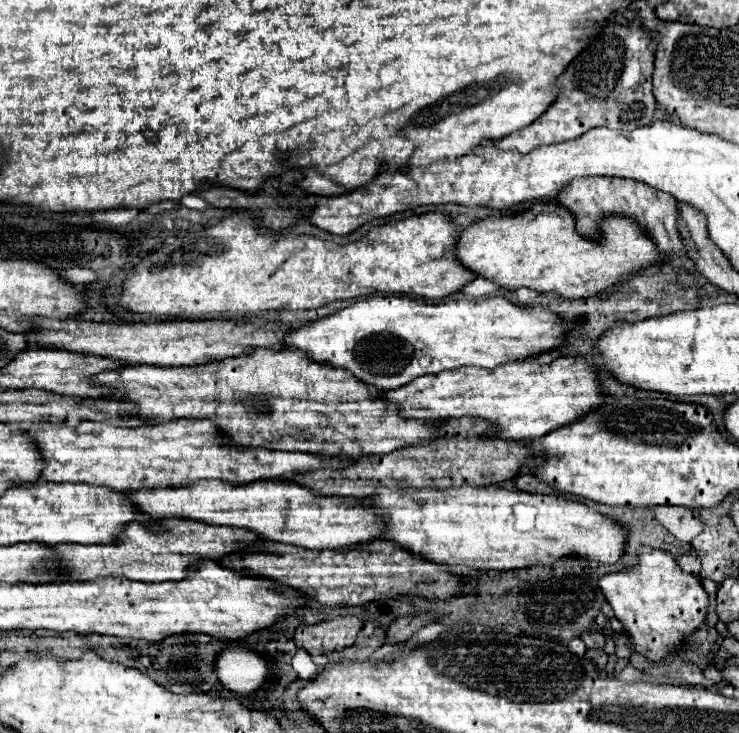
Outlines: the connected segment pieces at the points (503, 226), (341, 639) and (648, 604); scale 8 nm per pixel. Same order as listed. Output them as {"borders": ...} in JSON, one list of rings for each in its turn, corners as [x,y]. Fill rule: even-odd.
{"borders":[[[[539,202],[533,212],[519,216],[489,216],[461,230],[455,256],[475,276],[495,282],[499,288],[529,288],[535,292],[555,292],[561,298],[589,298],[615,280],[655,264],[659,252],[635,222],[621,216],[607,216],[601,222],[601,242],[577,234],[573,214],[555,202]]],[[[337,616],[319,624],[299,626],[295,632],[297,646],[309,654],[327,654],[351,646],[363,628],[363,620],[357,616]]],[[[651,546],[639,548],[633,566],[601,576],[599,588],[631,636],[635,650],[653,662],[659,662],[665,654],[675,650],[707,616],[709,596],[701,580],[683,572],[669,552]]]]}

